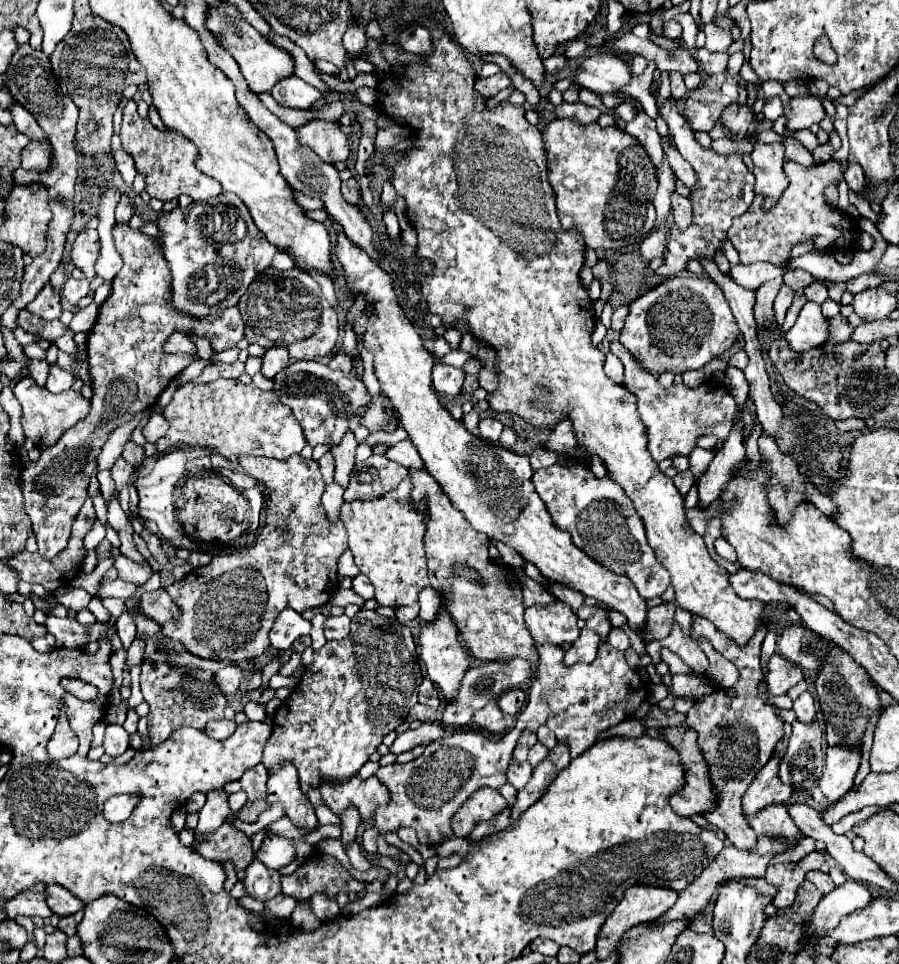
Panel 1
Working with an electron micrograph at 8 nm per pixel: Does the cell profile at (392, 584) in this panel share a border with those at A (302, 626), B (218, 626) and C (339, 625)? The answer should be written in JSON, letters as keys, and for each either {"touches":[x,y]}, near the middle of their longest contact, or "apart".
{"A":"apart","B":{"touches":[345,531]},"C":"apart"}

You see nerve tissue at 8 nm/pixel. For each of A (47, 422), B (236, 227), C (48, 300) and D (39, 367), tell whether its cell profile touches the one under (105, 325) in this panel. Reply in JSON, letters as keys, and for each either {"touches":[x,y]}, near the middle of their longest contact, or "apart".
{"A":{"touches":[69,427]},"B":{"touches":[172,289]},"C":"apart","D":"apart"}

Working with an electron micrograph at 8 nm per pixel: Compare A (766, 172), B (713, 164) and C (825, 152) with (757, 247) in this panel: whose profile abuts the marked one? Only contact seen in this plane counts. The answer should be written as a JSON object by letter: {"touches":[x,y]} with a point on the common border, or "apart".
{"A":{"touches":[781,194]},"B":{"touches":[737,216]},"C":{"touches":[824,161]}}

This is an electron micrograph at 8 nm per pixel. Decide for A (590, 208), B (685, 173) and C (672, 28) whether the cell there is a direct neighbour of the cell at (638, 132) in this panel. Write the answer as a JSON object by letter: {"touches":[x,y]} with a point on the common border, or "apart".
{"A":{"touches":[642,150]},"B":{"touches":[662,147]},"C":"apart"}

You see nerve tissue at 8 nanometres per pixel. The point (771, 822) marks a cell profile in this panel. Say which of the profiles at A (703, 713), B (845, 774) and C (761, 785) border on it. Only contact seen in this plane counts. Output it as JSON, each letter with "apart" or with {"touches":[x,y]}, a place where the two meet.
{"A":{"touches":[750,827]},"B":"apart","C":{"touches":[764,807]}}

